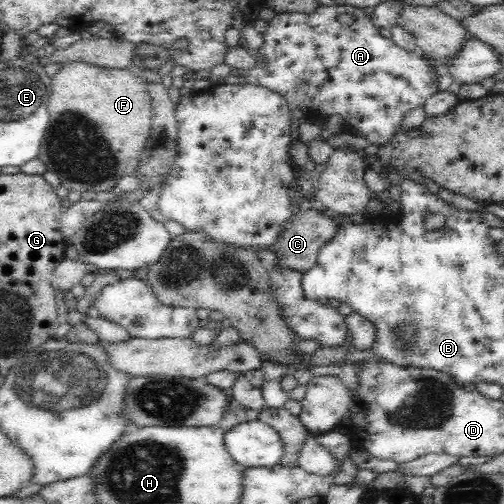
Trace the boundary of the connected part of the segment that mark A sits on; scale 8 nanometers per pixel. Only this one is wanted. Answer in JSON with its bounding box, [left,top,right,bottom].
[239,5,440,148]

